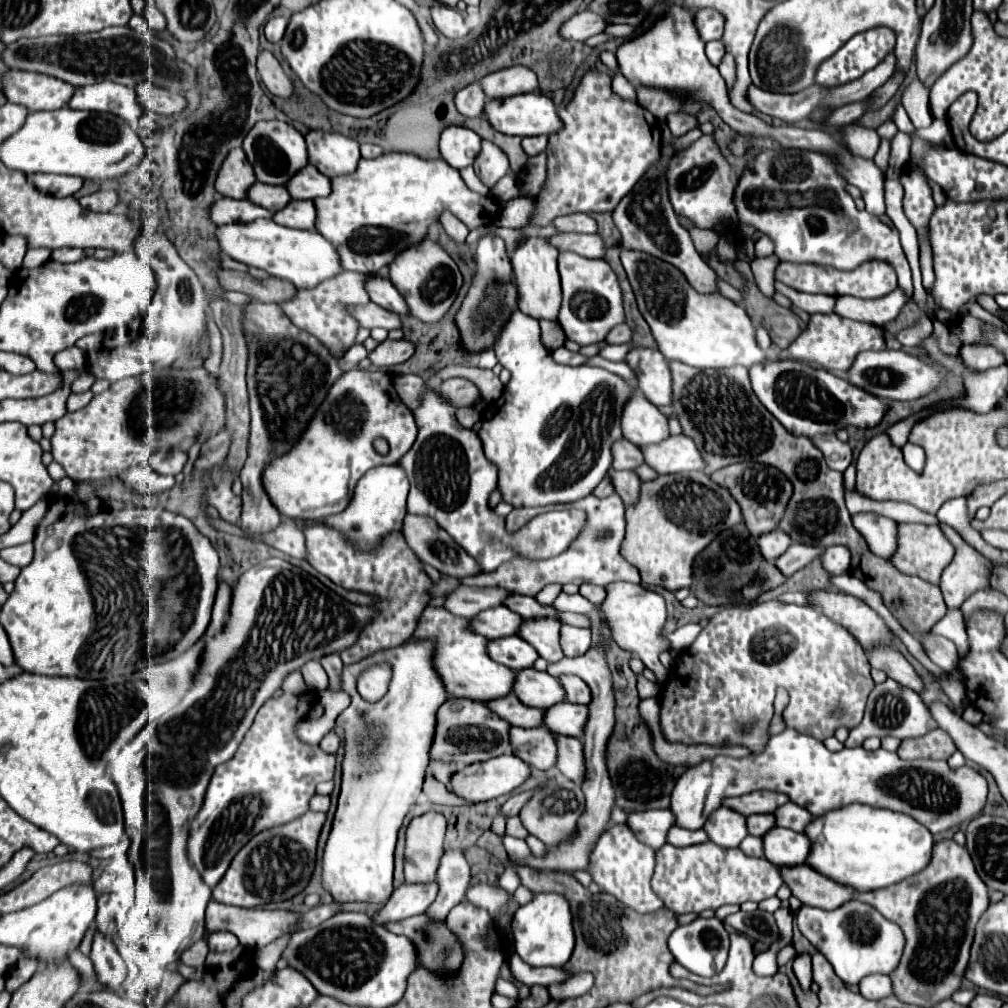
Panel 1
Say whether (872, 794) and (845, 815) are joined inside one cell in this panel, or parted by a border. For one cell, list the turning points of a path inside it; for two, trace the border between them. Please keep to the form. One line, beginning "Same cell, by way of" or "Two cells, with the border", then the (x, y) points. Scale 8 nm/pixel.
Two cells, with the border (813, 817), (821, 816), (840, 806), (860, 803), (873, 806), (874, 808), (883, 808), (907, 814), (919, 823)

